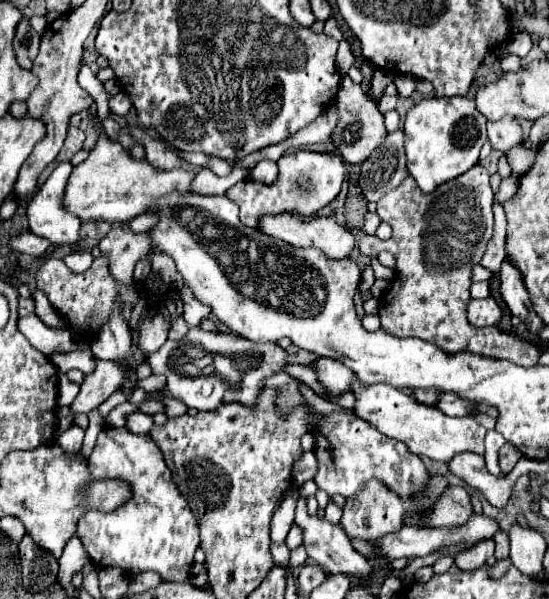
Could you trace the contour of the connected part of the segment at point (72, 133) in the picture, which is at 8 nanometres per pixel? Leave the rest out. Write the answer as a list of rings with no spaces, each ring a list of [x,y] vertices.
[[[69,127],[67,131],[67,139],[65,139],[65,145],[63,149],[59,151],[57,159],[53,163],[63,163],[63,161],[69,161],[81,147],[83,147],[83,141],[85,141],[85,133],[79,129],[79,127]]]

